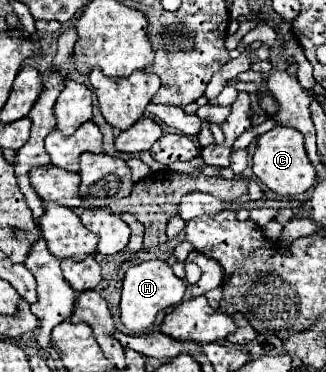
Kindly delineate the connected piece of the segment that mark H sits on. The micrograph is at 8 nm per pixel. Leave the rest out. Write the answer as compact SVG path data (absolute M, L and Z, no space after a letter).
M149 260L149 262L141 262L137 266L131 266L125 272L125 280L123 280L123 294L121 294L121 322L127 328L127 332L131 334L145 334L153 328L155 318L159 314L159 310L177 306L183 300L185 294L185 282L181 278L177 278L171 270L171 266L163 260Z

